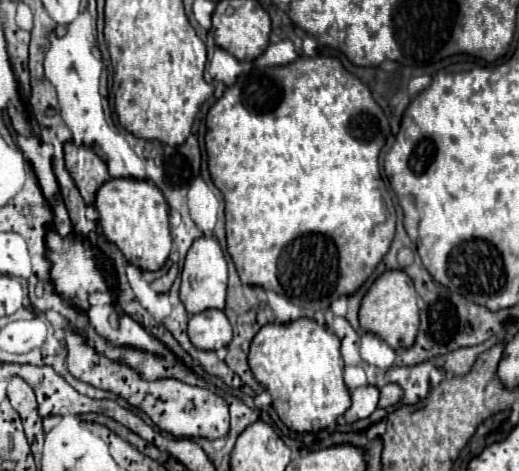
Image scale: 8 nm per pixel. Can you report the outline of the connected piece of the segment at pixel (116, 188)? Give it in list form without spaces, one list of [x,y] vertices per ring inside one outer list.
[[[110,178],[104,186],[100,186],[94,206],[100,214],[104,236],[122,250],[130,264],[144,270],[162,268],[170,254],[172,238],[168,228],[168,204],[152,182],[136,178]]]

